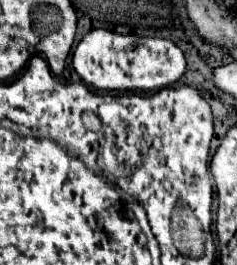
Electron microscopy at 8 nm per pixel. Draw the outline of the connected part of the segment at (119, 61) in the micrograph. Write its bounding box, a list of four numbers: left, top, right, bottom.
[73,30,185,92]

